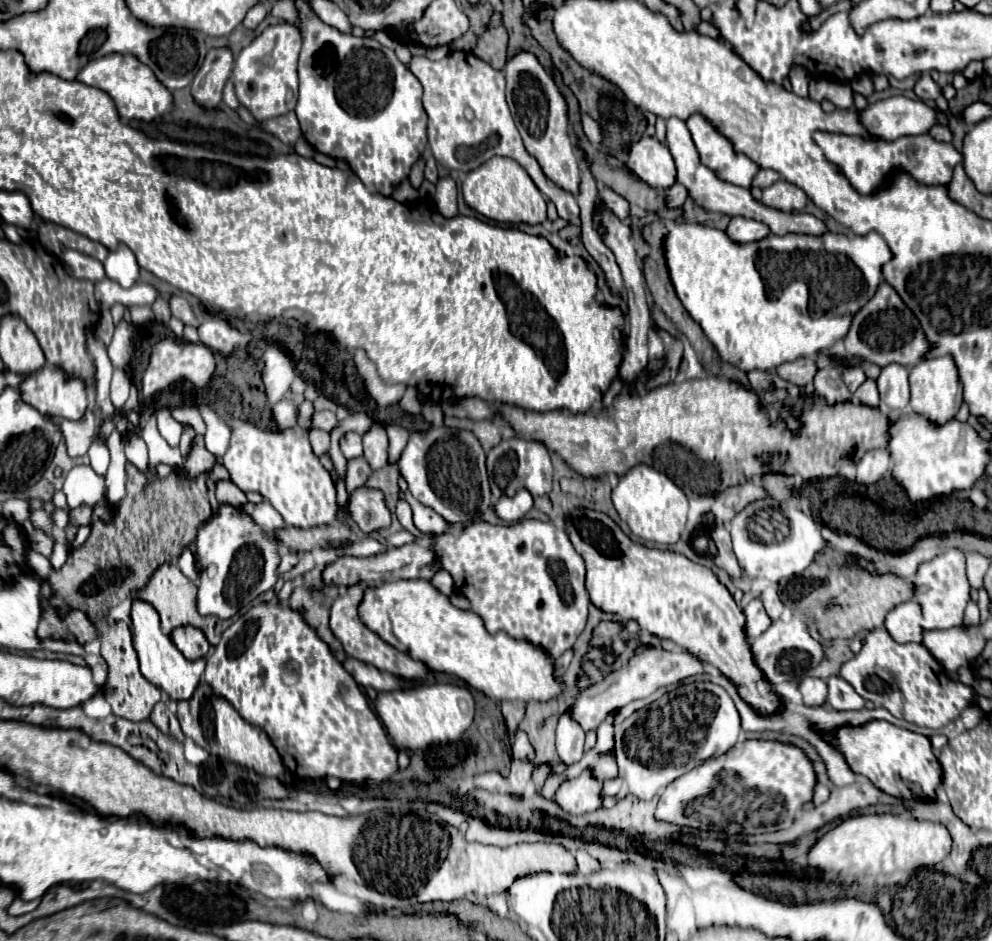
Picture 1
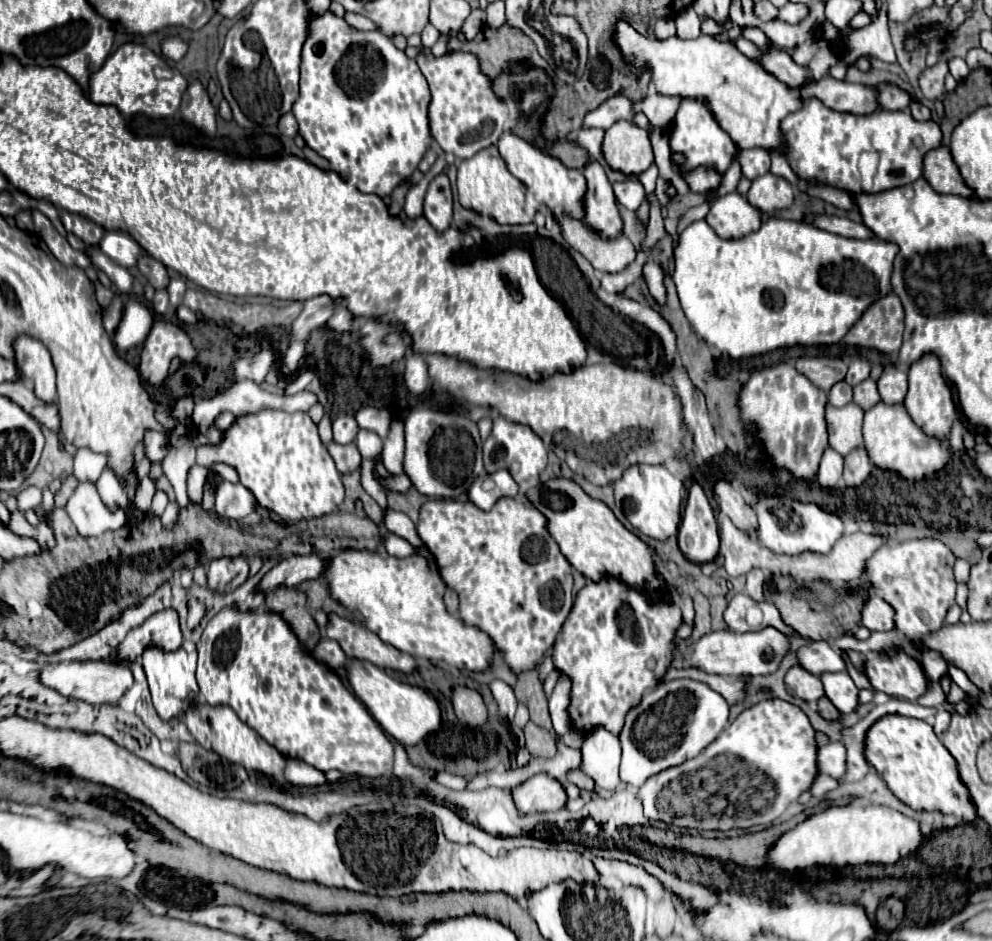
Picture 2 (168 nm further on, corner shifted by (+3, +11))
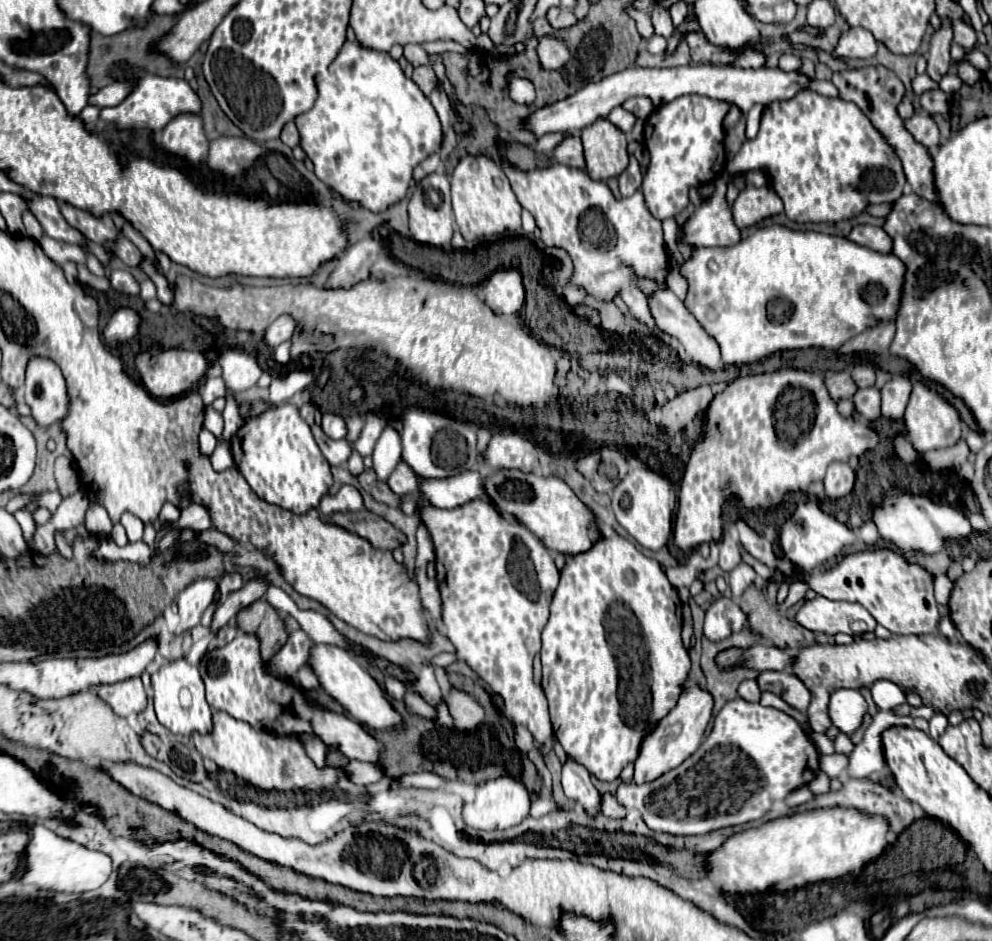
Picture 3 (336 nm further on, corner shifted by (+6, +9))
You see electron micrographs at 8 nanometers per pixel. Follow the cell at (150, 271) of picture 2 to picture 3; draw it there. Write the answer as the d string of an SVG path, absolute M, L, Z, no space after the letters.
M118 235L118 237L116 237L114 253L116 253L118 259L120 259L122 263L126 263L128 267L138 267L140 259L142 259L142 253L138 251L138 247L136 247L130 239L126 239L124 235Z

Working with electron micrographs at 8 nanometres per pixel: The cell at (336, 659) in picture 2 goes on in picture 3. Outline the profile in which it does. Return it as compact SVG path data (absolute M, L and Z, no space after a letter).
M302 629L290 631L282 649L266 663L266 671L280 679L292 677L292 671L296 673L302 665L306 665L306 653L310 651L310 645L312 641Z

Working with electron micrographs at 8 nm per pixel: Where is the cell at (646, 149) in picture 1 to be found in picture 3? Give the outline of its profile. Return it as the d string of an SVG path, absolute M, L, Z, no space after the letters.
M598 119L582 129L586 173L594 181L618 177L628 165L626 135L608 119Z

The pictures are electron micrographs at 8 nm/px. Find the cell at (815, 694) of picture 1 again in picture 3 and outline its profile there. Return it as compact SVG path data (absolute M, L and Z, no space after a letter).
M784 669L784 671L760 671L756 681L758 681L760 691L776 693L790 707L794 707L794 709L798 709L802 713L808 709L810 693L802 685L802 681L798 681L798 677L794 677L794 673L790 669Z

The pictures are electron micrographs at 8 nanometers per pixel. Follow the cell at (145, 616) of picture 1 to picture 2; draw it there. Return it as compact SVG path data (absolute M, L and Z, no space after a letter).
M147 647L143 651L143 669L149 681L149 689L153 695L153 705L163 721L169 721L173 717L179 717L195 697L189 697L191 693L197 695L199 687L195 681L195 667L197 667L197 651L188 653L183 649L177 651L163 651L159 647Z

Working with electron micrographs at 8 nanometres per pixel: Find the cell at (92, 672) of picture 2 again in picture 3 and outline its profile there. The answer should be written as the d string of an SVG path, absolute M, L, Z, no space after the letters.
M140 677L118 681L114 685L100 685L96 691L114 709L116 715L128 717L146 709L146 691Z

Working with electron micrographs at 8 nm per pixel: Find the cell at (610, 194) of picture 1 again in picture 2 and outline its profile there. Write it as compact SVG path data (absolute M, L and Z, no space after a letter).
M635 179L625 181L625 183L613 183L613 191L615 191L617 201L623 207L631 209L631 211L637 211L643 205L643 201L645 201L643 185L639 181L635 181Z

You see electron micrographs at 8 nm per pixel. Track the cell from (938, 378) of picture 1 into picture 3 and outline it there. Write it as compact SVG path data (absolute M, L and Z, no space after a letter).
M922 381L914 383L910 403L908 403L906 415L904 415L904 425L906 425L906 433L908 433L914 449L920 453L926 453L930 449L952 447L962 439L962 423L960 423L958 411L950 403L946 403L936 391L928 389Z

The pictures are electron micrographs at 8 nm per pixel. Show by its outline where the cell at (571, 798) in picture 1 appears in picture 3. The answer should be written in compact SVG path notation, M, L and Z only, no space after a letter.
M500 777L494 781L486 781L476 789L474 801L462 803L462 819L468 827L480 829L480 831L494 831L494 829L508 829L512 825L518 825L524 817L528 817L530 811L530 795L526 787L512 779L512 777Z

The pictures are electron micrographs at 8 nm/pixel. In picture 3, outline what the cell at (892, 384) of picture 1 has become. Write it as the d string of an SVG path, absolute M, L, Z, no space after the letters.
M894 377L882 387L882 415L888 419L902 419L908 405L912 383L906 377Z

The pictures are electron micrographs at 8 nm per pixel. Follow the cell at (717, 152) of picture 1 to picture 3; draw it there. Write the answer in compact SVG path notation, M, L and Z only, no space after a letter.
M682 95L676 97L670 103L660 105L646 121L644 129L644 145L648 147L650 153L650 163L642 179L640 191L644 193L644 201L648 211L664 221L668 217L676 217L686 205L688 205L688 189L698 187L702 183L710 183L718 179L724 171L726 155L724 155L724 127L722 121L730 109L728 101L718 101L710 97L700 97L700 95Z

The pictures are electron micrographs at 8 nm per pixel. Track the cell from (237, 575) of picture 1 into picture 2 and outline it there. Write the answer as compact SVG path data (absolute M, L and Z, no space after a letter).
M221 557L211 561L207 569L207 585L219 593L233 593L249 577L249 559L239 557Z

